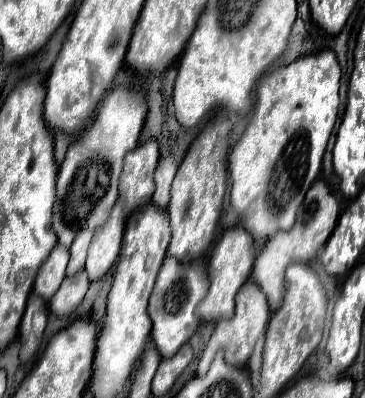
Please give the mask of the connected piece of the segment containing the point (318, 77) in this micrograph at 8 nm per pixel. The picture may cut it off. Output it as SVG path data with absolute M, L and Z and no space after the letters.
M326 49L314 55L304 55L260 79L250 125L228 155L228 171L232 181L230 203L238 211L244 229L248 229L256 241L266 241L274 233L290 229L296 223L298 207L320 171L328 139L338 119L340 77L342 69L336 61L336 55L332 49Z

